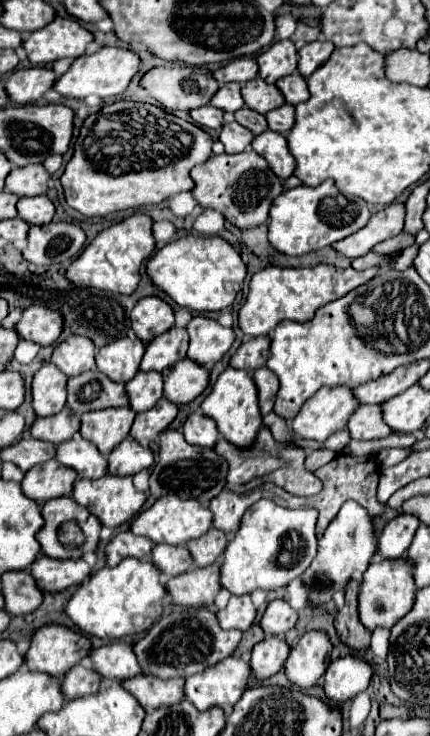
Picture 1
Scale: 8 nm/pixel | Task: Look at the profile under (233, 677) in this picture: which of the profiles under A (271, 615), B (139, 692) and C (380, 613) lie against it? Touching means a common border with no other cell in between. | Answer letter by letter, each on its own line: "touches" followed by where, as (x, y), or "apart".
A: apart
B: touches (183, 689)
C: apart

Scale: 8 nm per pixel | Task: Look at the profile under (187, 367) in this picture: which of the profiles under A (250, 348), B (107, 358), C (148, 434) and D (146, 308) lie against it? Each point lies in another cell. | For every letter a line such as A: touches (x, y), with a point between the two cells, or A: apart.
A: apart
B: apart
C: touches (170, 401)
D: apart

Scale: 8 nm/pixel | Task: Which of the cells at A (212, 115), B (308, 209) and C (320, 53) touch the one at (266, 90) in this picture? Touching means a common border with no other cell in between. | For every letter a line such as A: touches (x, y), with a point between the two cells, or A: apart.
A: apart
B: apart
C: apart

